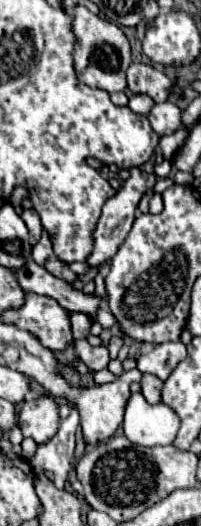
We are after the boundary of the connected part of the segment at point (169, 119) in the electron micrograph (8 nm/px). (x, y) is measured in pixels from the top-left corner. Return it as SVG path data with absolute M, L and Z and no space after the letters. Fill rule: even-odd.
M172 101L158 103L148 113L148 121L150 121L152 129L158 133L158 137L164 137L164 135L174 133L182 125L182 119L180 117L182 117L182 111Z

